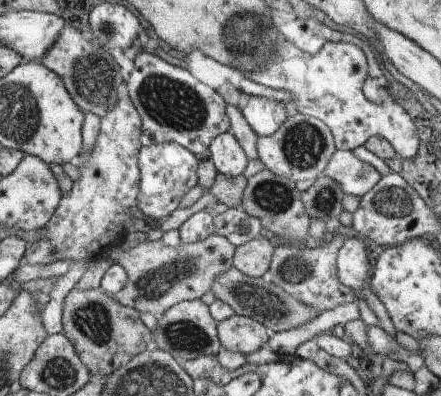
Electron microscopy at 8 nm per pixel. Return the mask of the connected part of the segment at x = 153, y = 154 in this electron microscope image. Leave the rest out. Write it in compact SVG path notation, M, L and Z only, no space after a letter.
M177 142L149 145L140 151L141 189L138 207L150 220L165 219L177 207L185 193L197 185L197 157Z

